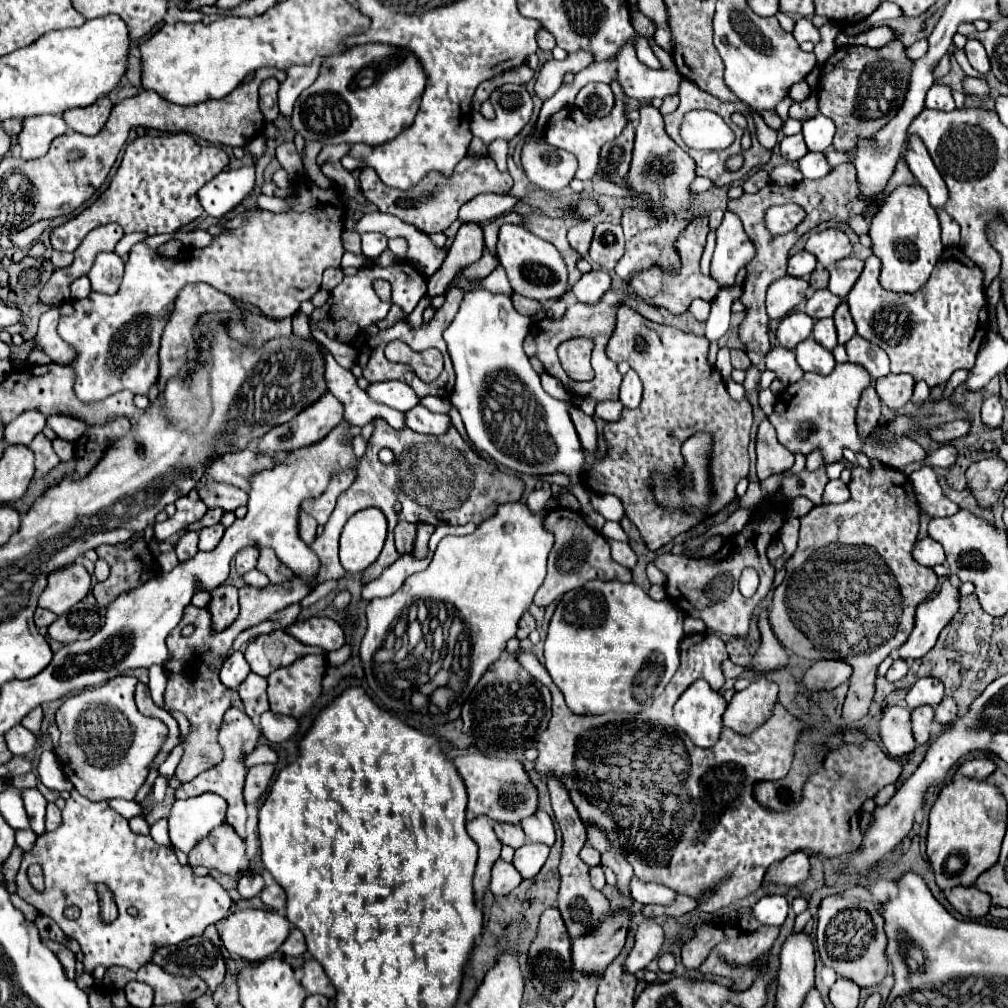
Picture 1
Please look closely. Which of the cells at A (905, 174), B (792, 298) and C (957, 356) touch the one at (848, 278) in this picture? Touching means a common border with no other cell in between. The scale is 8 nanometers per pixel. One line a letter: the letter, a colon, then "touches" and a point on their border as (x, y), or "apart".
A: apart
B: apart
C: touches (855, 281)

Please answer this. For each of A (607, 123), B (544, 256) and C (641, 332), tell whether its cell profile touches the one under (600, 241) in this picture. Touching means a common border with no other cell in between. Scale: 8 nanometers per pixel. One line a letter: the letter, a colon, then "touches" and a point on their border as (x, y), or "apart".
A: apart
B: apart
C: apart

